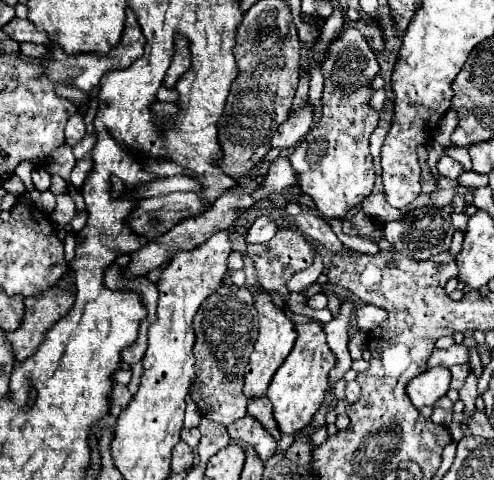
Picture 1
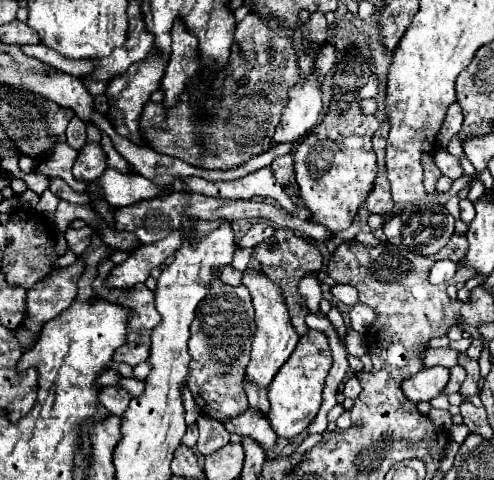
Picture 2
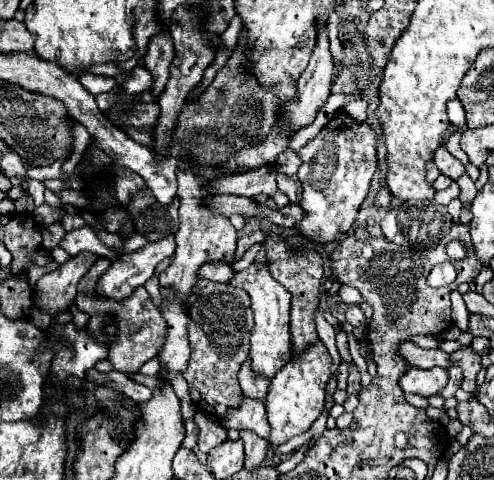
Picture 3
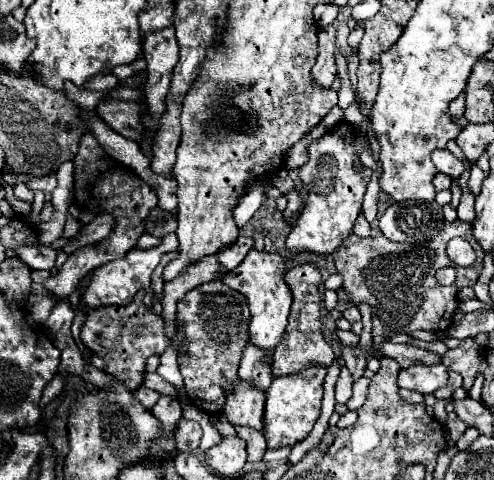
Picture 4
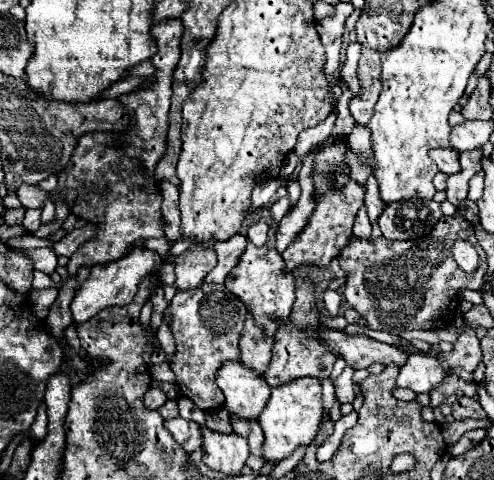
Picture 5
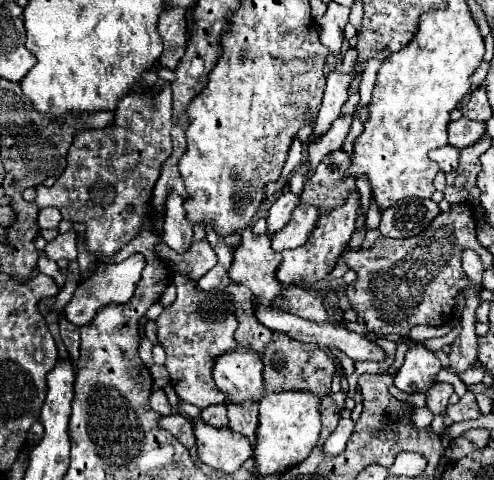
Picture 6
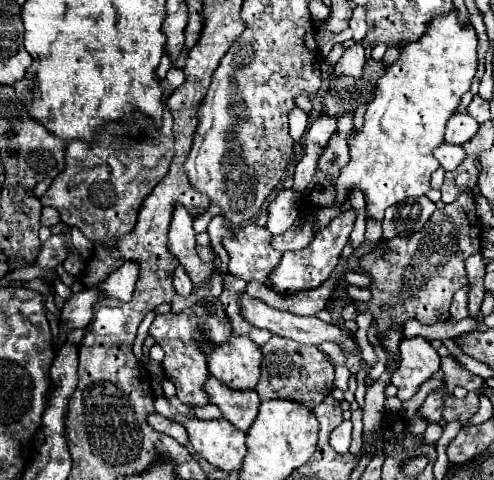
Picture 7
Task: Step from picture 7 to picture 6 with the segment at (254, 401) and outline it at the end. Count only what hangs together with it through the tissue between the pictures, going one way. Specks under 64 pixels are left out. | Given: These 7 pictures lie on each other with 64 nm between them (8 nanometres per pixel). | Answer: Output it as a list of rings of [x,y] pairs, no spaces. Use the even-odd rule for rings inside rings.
[[[224,400],[226,408],[228,408],[228,426],[234,432],[240,432],[244,436],[248,436],[248,440],[254,444],[256,440],[256,426],[258,426],[258,404],[228,404],[228,400]]]

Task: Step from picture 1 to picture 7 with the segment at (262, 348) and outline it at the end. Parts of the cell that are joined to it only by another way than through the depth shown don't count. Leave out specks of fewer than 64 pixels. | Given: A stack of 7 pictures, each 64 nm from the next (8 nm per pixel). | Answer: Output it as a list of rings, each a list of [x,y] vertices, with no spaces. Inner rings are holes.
[[[248,224],[234,232],[232,236],[222,238],[222,246],[230,256],[228,272],[252,282],[258,280],[268,284],[270,272],[278,266],[282,252],[270,246],[272,234],[258,224]]]

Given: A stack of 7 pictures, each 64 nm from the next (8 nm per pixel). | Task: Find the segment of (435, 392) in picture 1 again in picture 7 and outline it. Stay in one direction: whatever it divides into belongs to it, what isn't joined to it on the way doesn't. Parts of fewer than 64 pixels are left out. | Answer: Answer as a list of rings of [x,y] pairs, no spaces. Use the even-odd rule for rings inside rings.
[[[422,336],[400,340],[400,364],[392,374],[392,384],[398,388],[402,402],[410,400],[422,382],[426,382],[436,370],[440,370],[440,356],[428,340]]]

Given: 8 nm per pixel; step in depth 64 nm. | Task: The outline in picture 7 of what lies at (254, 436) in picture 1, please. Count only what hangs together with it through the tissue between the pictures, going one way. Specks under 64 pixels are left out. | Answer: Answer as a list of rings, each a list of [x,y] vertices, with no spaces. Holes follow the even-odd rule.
[[[232,334],[228,344],[212,346],[206,338],[202,342],[202,352],[208,360],[208,370],[212,376],[222,380],[230,388],[254,390],[260,378],[260,348],[248,340],[248,336]]]

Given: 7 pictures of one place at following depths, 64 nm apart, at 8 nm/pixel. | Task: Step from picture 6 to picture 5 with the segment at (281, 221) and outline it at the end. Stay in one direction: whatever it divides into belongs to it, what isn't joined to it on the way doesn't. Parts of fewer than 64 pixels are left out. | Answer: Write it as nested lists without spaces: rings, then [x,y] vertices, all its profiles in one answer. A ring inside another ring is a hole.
[[[288,196],[280,198],[271,206],[270,212],[276,224],[290,211],[291,206],[292,204]]]

